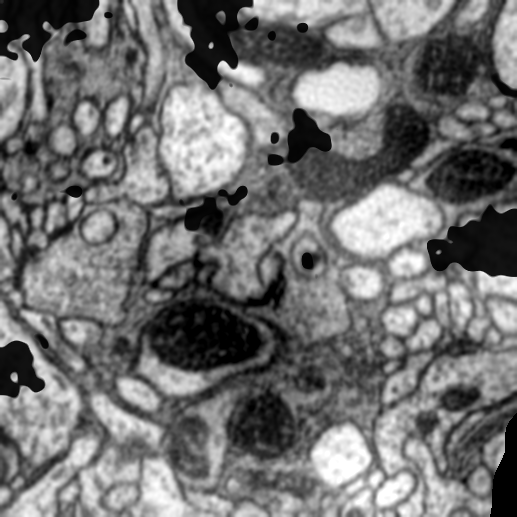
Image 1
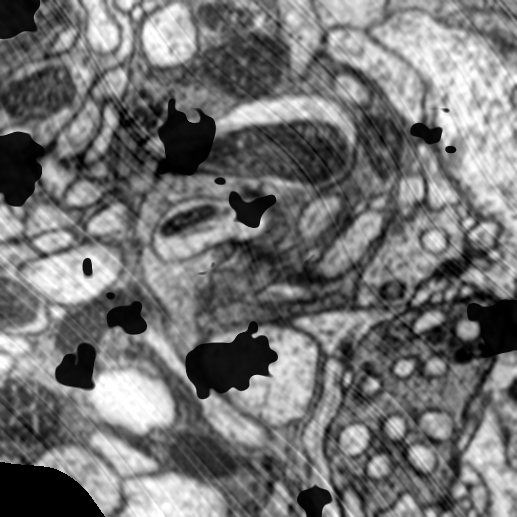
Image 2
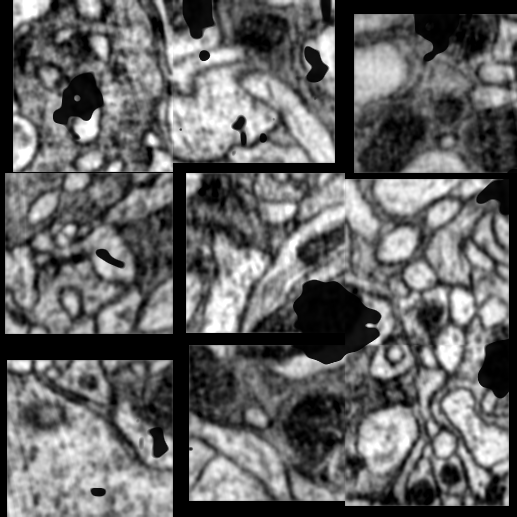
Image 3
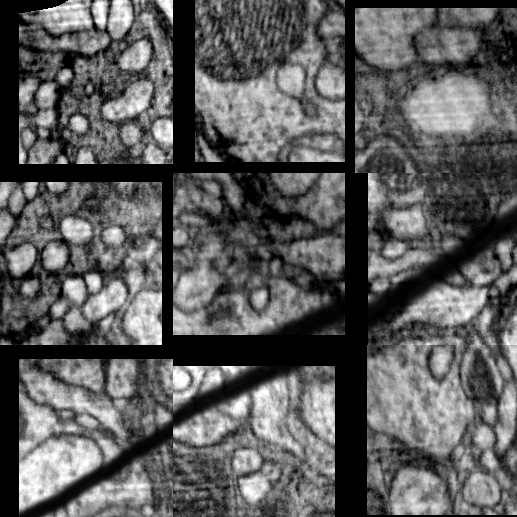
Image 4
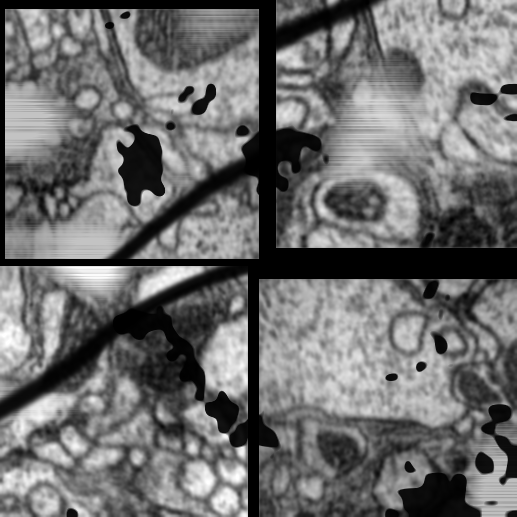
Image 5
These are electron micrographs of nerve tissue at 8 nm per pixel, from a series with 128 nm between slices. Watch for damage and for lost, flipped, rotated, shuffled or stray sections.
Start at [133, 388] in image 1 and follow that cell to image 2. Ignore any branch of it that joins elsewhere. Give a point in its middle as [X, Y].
[350, 87]

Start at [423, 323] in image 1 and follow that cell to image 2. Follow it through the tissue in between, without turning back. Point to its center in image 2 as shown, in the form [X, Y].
[81, 130]

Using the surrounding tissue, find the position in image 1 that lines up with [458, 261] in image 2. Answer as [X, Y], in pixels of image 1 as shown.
[22, 253]

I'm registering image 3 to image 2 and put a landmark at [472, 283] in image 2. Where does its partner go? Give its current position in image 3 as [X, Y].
[31, 257]

